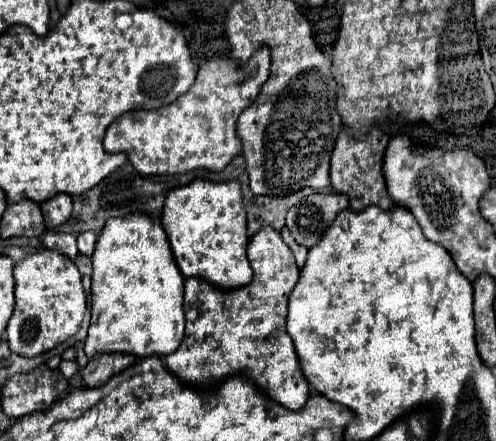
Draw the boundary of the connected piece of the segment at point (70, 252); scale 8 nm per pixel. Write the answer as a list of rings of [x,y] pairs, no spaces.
[[[45,233],[41,239],[43,239],[45,247],[57,249],[59,253],[67,255],[69,259],[75,259],[79,255],[77,245],[75,245],[75,237],[69,233]]]

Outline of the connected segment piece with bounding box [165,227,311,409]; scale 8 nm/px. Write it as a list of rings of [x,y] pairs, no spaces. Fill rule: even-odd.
[[[263,227],[259,229],[259,233],[253,235],[247,247],[247,257],[253,267],[253,281],[249,285],[237,289],[219,289],[199,277],[185,279],[185,337],[179,349],[165,357],[165,365],[181,381],[203,387],[213,387],[219,381],[225,381],[225,377],[247,373],[259,389],[263,389],[269,397],[275,397],[275,401],[279,401],[283,407],[301,409],[311,395],[311,389],[301,371],[293,339],[285,329],[287,297],[299,279],[299,267],[291,249],[283,243],[279,231],[275,231],[273,227]]]

